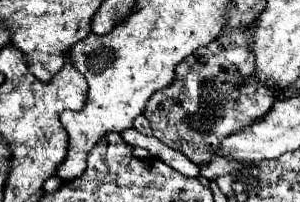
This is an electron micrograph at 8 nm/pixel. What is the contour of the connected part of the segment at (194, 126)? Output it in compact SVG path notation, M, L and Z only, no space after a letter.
M254 25L232 29L210 45L196 49L176 67L174 83L156 91L144 109L154 137L184 153L198 167L208 167L208 163L218 157L216 151L224 137L246 129L246 125L266 115L274 101L284 97L282 89L268 89L270 85L262 85L254 77L256 61L250 49L250 45L254 45L252 35Z

